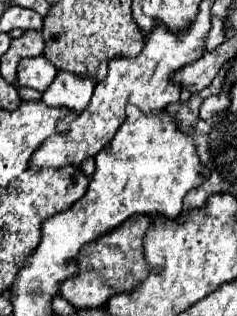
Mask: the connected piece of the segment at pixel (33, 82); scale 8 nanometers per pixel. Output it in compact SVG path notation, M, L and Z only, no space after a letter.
M45 56L25 58L19 62L17 82L19 82L19 86L33 88L37 92L45 92L49 88L49 84L53 82L55 74L57 74L57 68Z

